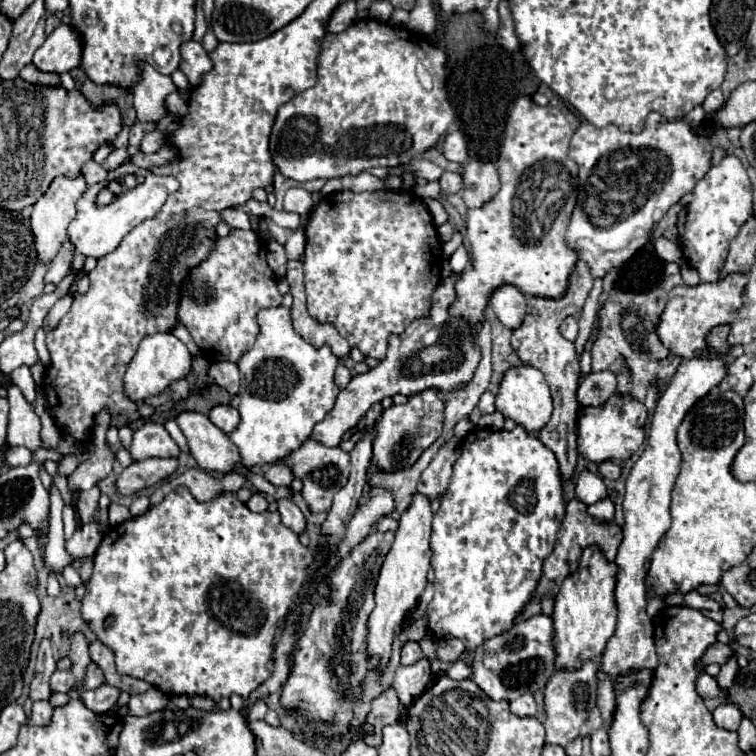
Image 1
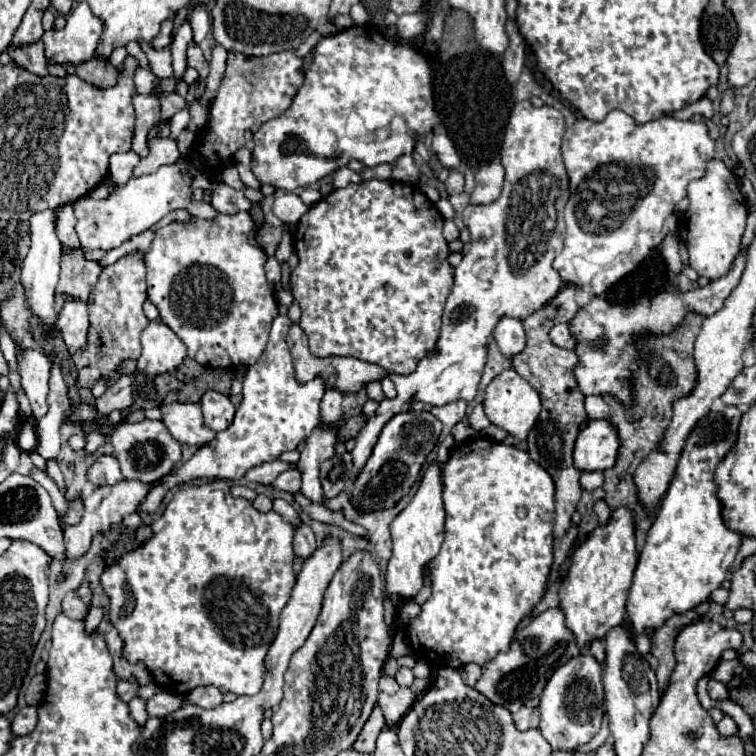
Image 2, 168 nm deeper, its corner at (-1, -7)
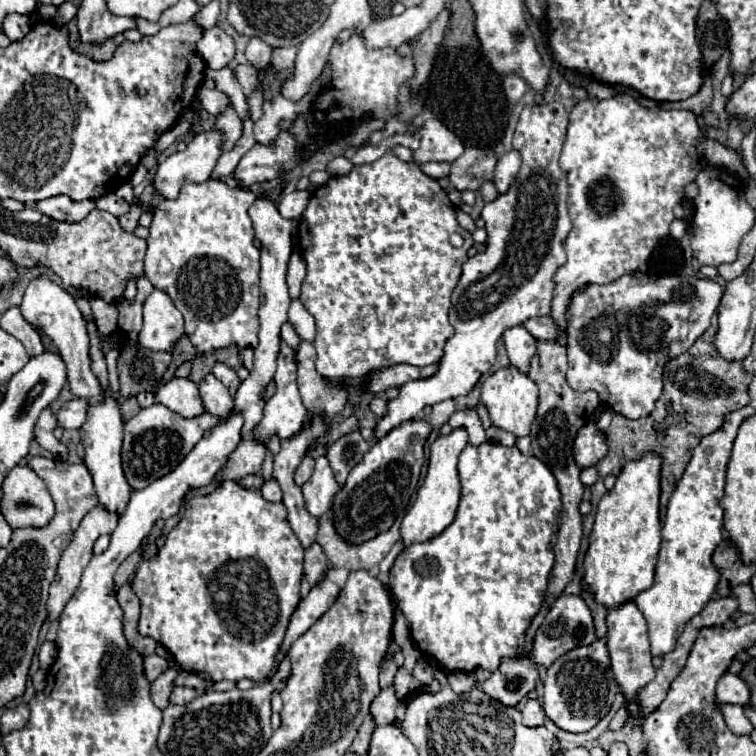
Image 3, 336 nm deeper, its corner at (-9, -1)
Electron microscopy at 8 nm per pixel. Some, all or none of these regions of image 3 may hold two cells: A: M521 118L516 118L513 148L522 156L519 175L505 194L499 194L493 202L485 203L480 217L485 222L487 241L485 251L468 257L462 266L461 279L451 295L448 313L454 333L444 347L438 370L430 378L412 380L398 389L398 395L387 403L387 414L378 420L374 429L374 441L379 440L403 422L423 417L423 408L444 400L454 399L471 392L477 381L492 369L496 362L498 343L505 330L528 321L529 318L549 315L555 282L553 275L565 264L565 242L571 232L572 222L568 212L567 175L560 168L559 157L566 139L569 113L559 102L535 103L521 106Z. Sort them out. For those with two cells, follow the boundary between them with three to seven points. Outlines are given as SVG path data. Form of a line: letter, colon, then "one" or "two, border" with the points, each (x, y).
A: one

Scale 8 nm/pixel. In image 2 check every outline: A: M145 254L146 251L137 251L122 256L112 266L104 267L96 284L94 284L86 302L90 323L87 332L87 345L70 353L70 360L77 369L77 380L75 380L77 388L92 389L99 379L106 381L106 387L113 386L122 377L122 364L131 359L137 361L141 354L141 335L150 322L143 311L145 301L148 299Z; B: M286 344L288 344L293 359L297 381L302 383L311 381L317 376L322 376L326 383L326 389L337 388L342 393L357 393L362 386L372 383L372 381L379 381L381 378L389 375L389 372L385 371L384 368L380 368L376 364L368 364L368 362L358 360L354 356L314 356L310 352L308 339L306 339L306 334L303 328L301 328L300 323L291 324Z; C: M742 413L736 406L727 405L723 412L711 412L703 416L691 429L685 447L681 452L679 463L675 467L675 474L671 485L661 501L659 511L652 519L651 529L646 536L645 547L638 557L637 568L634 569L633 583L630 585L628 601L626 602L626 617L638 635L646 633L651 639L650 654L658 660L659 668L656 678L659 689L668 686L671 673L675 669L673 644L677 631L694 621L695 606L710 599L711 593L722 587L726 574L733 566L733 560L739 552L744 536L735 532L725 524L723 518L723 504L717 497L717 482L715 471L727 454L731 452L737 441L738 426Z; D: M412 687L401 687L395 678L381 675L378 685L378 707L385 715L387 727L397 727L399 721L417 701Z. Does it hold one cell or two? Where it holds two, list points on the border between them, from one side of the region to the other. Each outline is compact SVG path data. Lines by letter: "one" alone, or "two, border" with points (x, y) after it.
A: one
B: one
C: two, border (693, 611), (688, 609), (682, 613), (673, 614), (651, 637)
D: one

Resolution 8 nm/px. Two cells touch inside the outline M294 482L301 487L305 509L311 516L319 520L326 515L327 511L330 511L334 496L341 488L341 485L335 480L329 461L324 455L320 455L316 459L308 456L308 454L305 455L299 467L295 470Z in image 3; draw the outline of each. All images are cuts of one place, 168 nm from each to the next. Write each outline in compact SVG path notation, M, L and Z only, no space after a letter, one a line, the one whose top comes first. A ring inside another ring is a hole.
M308 454L304 456L301 464L299 464L299 467L297 467L294 473L294 482L297 483L297 486L303 486L303 484L311 478L314 472L315 463L315 457L308 456Z
M320 455L316 458L313 475L300 487L305 509L311 516L320 520L330 511L334 496L341 485L335 480L327 458Z

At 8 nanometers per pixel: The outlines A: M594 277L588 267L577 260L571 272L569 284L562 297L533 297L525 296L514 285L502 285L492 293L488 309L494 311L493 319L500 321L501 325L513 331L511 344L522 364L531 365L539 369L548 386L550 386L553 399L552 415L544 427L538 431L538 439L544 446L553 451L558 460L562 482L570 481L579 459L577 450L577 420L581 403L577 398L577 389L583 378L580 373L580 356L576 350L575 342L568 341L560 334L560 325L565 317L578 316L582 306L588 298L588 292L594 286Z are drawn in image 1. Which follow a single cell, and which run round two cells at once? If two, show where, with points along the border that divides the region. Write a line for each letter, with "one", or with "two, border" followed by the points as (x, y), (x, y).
A: two, border (527, 296), (523, 321), (513, 332)

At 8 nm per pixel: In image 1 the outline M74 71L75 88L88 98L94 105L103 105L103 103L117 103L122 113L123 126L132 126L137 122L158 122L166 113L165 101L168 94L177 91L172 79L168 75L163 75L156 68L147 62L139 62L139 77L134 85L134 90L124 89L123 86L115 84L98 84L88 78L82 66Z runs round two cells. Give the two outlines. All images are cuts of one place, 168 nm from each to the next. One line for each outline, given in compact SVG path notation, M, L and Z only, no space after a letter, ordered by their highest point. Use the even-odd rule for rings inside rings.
M139 62L139 77L134 85L133 105L137 122L158 122L166 113L168 94L177 91L172 79L147 62Z
M82 66L74 71L75 88L88 98L94 105L117 103L122 113L123 126L132 126L136 121L136 110L133 105L133 90L124 89L115 84L98 84L88 78Z

